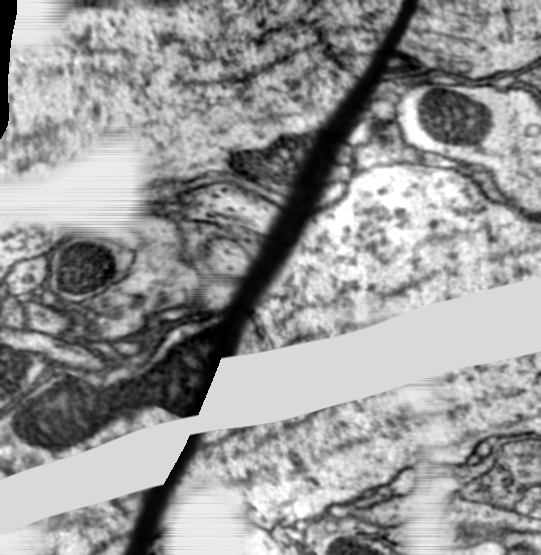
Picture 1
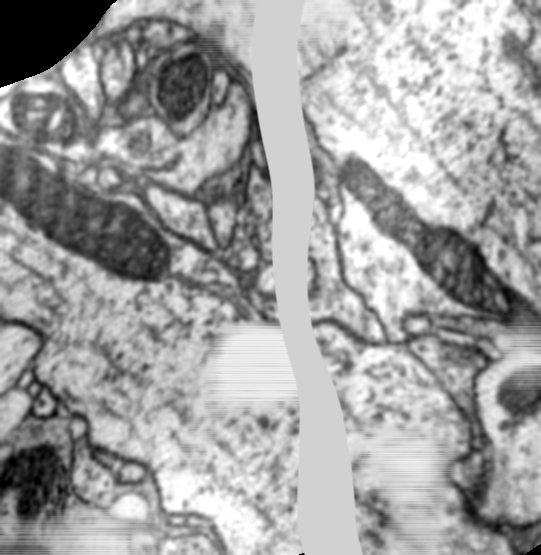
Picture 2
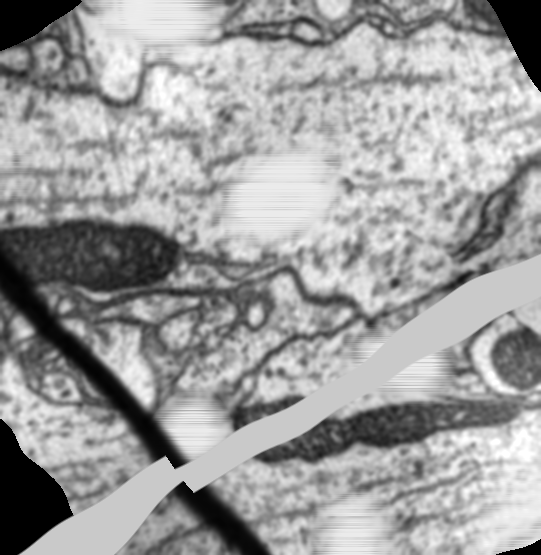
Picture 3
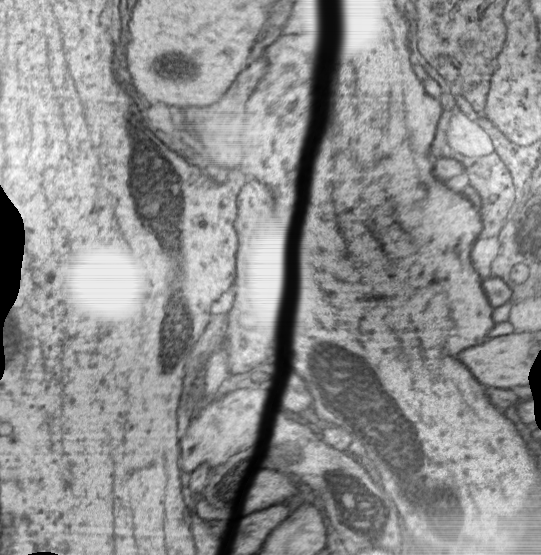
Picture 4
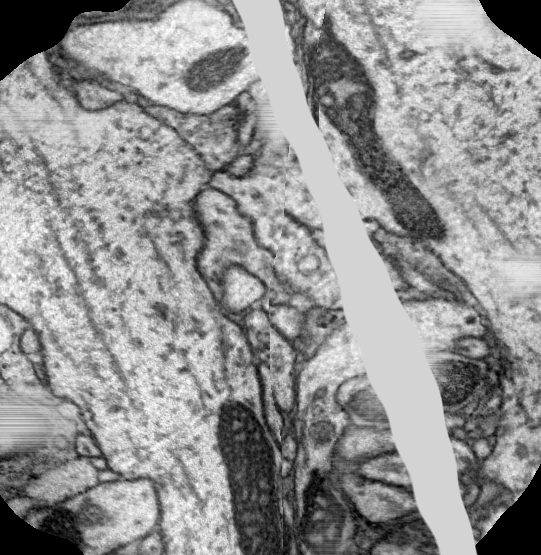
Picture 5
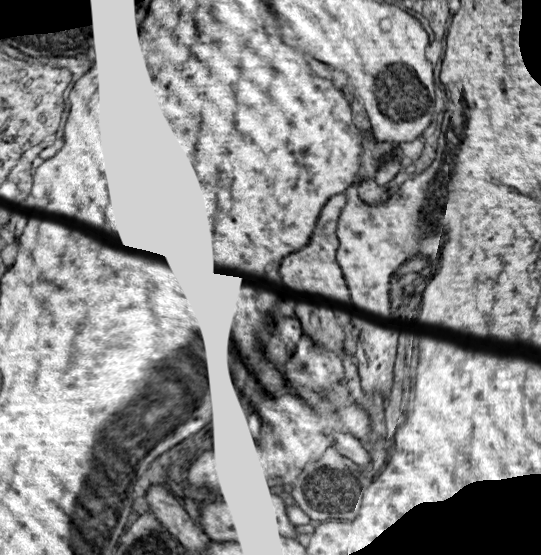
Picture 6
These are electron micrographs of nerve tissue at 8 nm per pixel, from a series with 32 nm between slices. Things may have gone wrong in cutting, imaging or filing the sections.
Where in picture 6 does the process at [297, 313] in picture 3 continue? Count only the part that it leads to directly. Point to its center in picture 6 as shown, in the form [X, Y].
[378, 340]

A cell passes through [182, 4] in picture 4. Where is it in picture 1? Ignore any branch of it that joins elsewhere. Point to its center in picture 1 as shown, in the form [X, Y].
[488, 127]

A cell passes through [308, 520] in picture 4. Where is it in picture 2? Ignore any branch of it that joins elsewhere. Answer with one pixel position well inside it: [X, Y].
[80, 69]

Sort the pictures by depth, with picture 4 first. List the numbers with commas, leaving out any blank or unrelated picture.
4, 5, 2, 3, 1, 6

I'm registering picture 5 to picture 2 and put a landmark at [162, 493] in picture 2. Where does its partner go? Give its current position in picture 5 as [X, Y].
[10, 306]

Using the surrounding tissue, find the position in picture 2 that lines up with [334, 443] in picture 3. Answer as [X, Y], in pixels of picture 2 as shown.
[409, 216]

